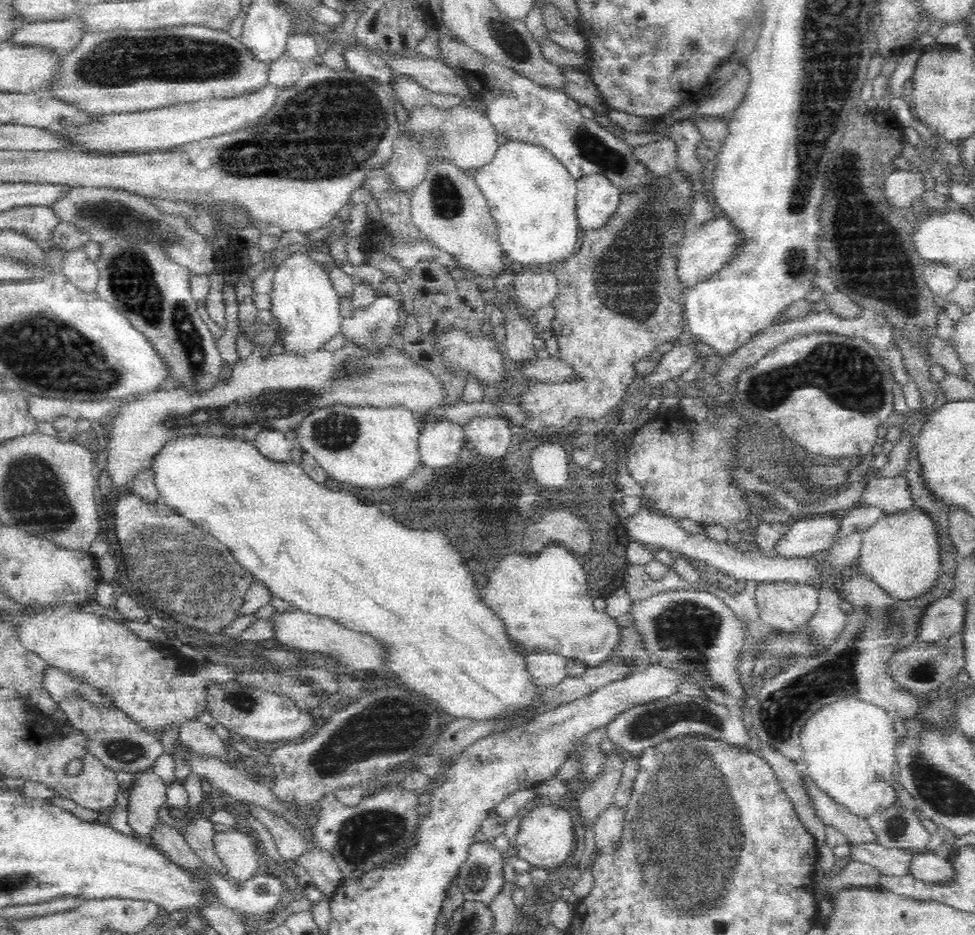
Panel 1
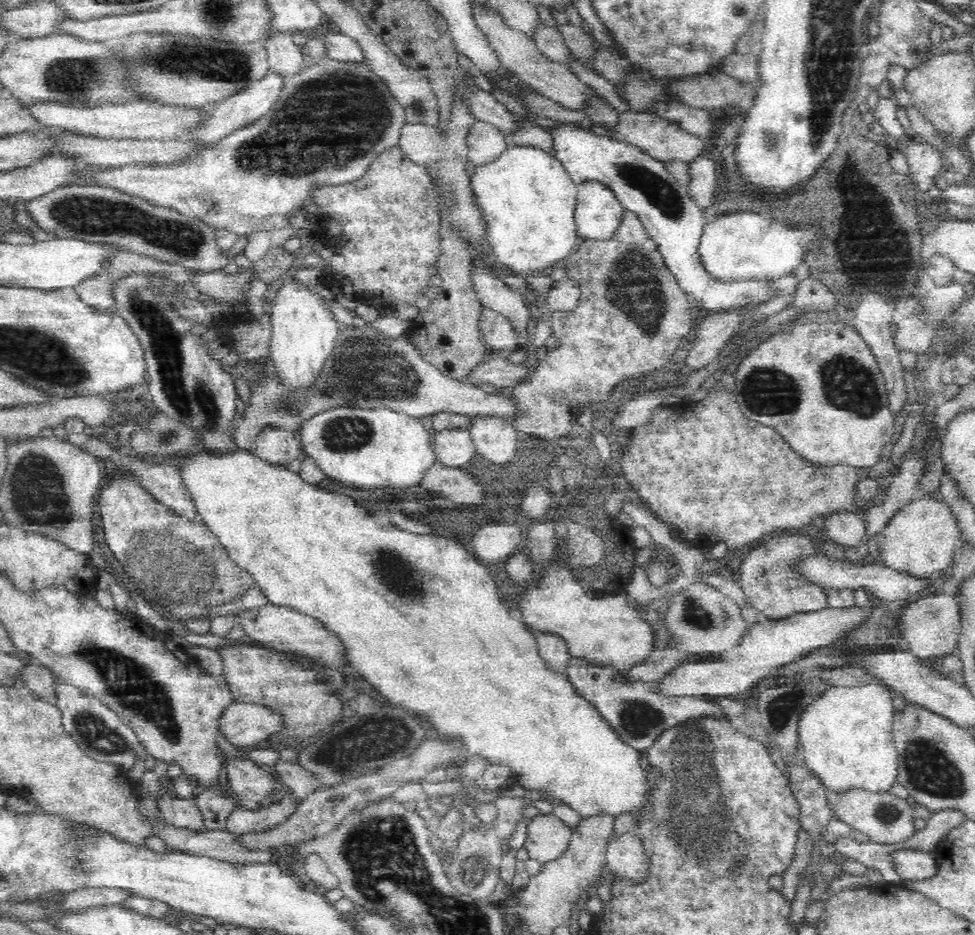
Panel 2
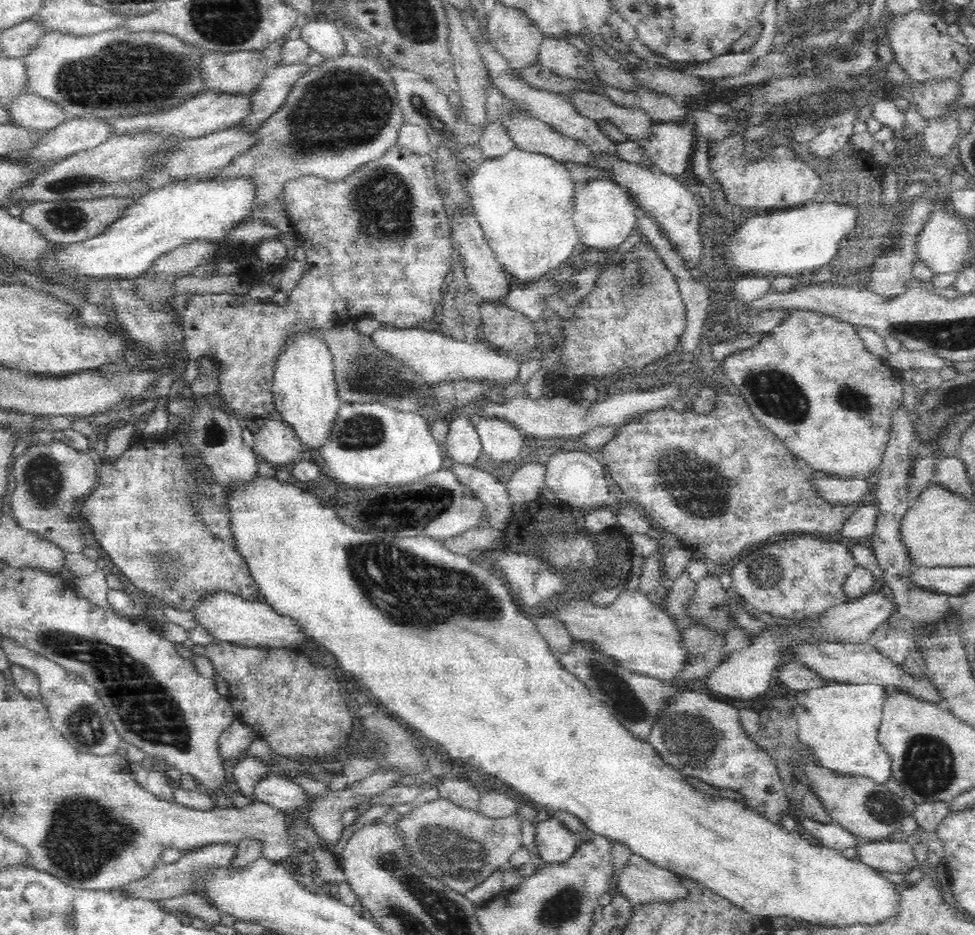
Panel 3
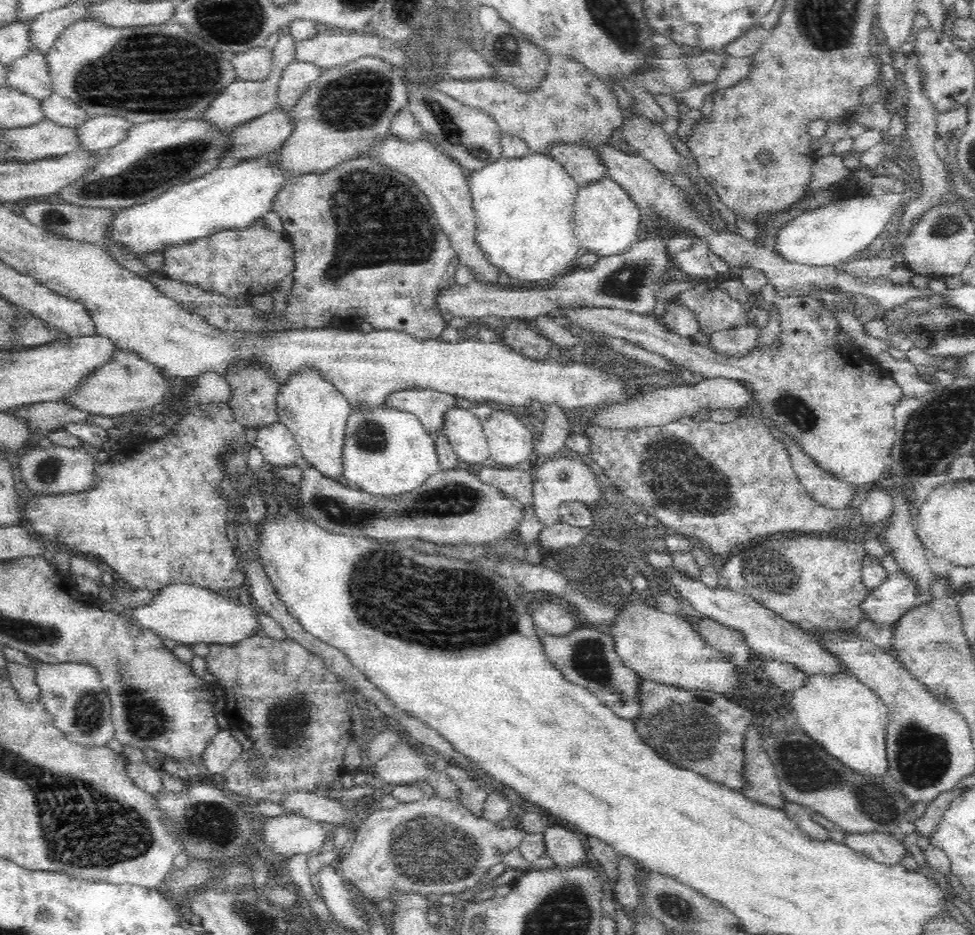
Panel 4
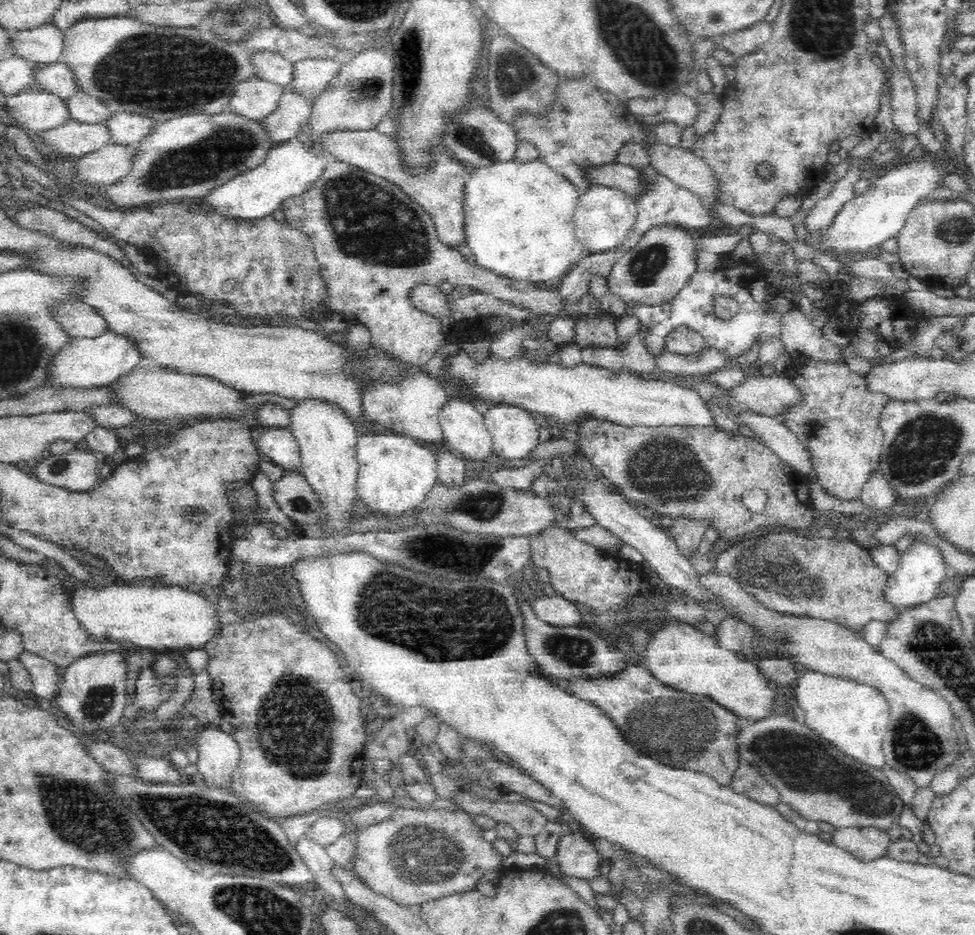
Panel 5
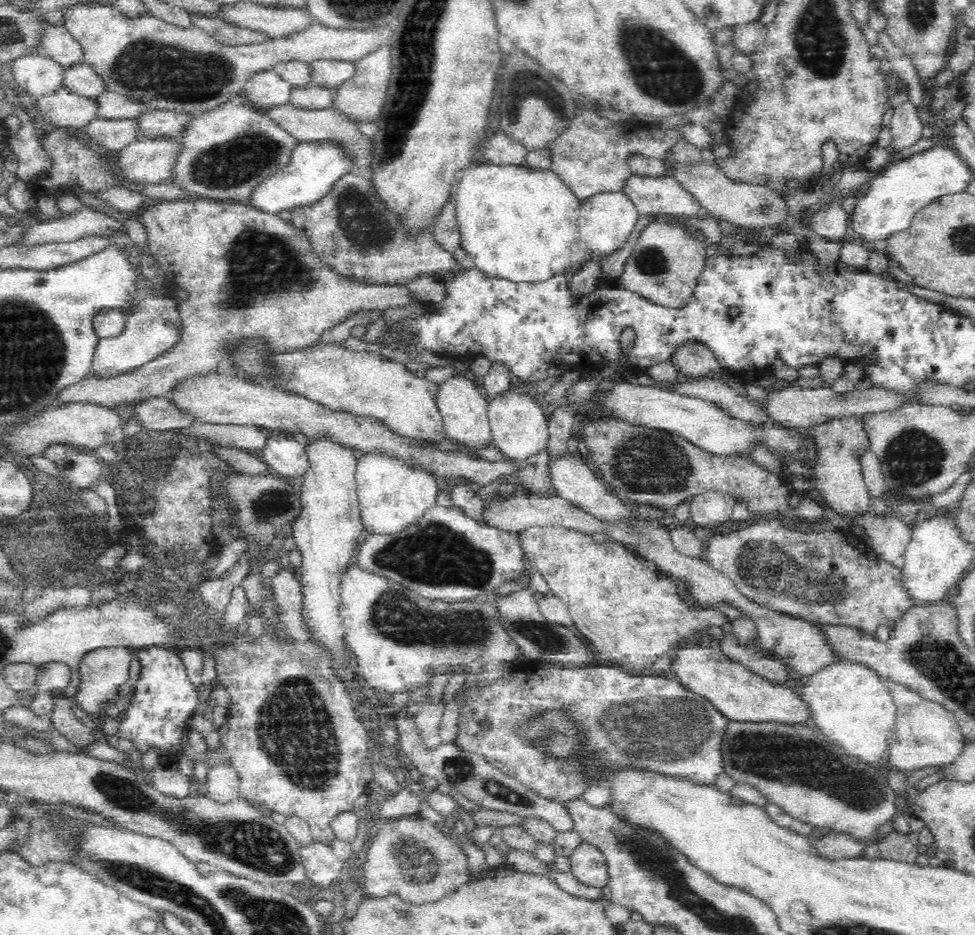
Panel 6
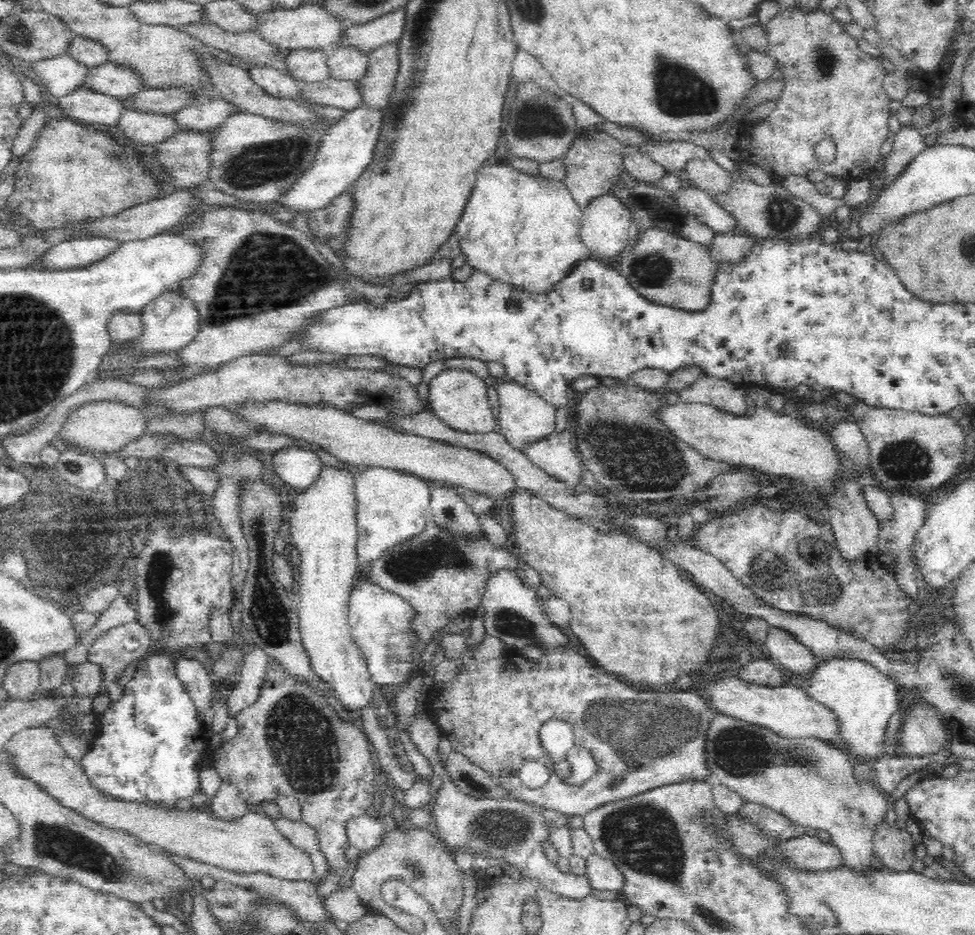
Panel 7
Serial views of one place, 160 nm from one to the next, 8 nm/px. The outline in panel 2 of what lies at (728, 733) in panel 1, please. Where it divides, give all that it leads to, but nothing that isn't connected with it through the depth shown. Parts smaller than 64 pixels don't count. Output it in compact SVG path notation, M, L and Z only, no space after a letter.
M572 657L566 676L578 694L592 703L602 720L618 735L619 740L640 754L653 746L658 737L670 728L702 718L729 720L724 712L724 704L712 703L698 695L662 696L655 692L655 683L616 682L620 672L595 666L586 659Z

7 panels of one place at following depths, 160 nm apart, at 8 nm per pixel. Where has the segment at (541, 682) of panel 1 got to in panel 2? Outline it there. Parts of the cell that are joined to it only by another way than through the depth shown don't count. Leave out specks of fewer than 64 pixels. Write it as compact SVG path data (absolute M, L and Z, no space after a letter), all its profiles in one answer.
M535 634L534 639L538 643L538 655L544 659L546 669L566 675L571 657L564 640L552 634Z

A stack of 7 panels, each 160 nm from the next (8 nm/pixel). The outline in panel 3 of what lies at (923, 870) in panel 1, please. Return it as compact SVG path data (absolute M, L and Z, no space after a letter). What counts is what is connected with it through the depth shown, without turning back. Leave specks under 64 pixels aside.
M880 839L861 840L856 848L859 859L880 871L908 874L916 866L916 856L907 842Z

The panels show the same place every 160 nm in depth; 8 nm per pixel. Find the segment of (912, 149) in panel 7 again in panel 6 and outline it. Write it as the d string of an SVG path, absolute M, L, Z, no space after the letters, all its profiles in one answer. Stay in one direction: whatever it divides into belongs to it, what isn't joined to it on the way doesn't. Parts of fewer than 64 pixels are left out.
M910 99L908 102L902 102L900 106L895 106L889 126L893 137L892 148L898 150L898 153L918 143L922 138L924 126L920 120L918 106Z

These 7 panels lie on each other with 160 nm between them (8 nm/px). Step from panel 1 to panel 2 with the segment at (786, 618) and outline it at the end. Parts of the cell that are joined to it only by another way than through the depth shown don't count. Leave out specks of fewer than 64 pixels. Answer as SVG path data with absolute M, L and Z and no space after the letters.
M774 532L771 536L766 536L760 546L751 547L750 552L744 552L746 556L740 566L738 583L751 606L759 611L761 618L785 620L799 613L817 612L827 608L826 590L801 580L797 574L791 572L792 563L813 551L820 552L818 543L814 546L813 541L804 534L782 536L781 532Z

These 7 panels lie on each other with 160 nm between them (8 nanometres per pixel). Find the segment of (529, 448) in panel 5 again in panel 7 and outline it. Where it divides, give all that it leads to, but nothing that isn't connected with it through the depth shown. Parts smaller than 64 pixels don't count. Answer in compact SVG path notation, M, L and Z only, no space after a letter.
M516 382L502 383L498 389L500 412L498 412L498 432L504 435L506 442L524 453L530 444L544 440L555 431L556 407L546 402L540 395Z

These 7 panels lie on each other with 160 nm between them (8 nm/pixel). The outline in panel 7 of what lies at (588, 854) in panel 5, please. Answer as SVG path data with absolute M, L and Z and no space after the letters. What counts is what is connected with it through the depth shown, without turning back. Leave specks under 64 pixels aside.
M594 852L586 858L585 876L594 890L620 892L623 876L614 861Z

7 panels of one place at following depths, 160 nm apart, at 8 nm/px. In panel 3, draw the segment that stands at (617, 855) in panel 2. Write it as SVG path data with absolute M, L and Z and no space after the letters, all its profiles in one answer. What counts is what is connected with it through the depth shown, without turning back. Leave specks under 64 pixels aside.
M636 853L629 854L614 881L613 889L632 903L670 901L686 896L674 872Z

